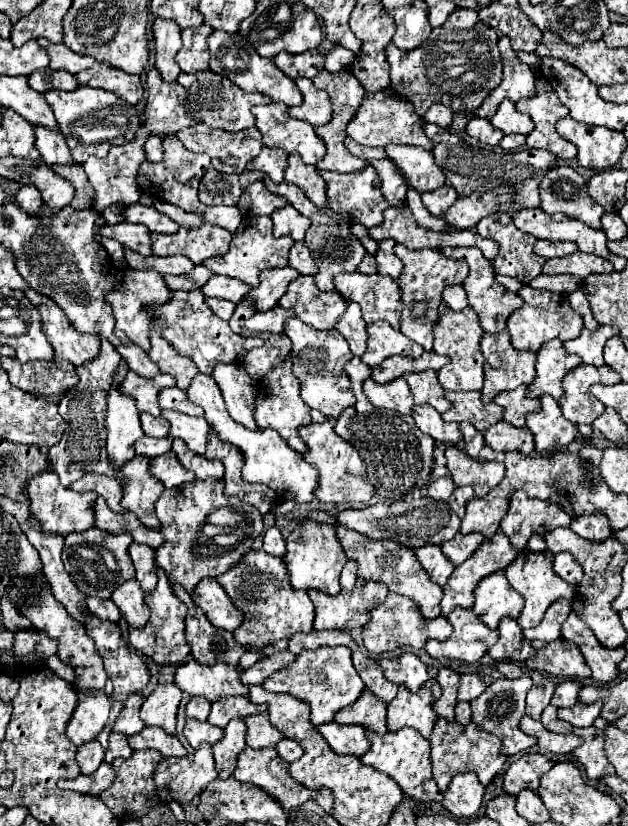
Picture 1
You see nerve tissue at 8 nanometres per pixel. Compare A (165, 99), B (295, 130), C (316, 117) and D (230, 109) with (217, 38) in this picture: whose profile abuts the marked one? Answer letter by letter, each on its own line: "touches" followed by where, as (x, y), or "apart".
A: apart
B: touches (281, 102)
C: touches (301, 95)
D: touches (239, 86)

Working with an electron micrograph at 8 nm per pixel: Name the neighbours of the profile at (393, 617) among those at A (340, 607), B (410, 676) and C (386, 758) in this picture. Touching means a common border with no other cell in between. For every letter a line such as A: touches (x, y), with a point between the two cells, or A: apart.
A: touches (371, 610)
B: touches (412, 649)
C: apart

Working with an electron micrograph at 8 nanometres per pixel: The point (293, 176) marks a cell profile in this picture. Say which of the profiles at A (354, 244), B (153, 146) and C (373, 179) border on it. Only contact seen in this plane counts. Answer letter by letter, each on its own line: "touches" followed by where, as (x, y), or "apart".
A: touches (304, 194)
B: apart
C: touches (325, 186)

